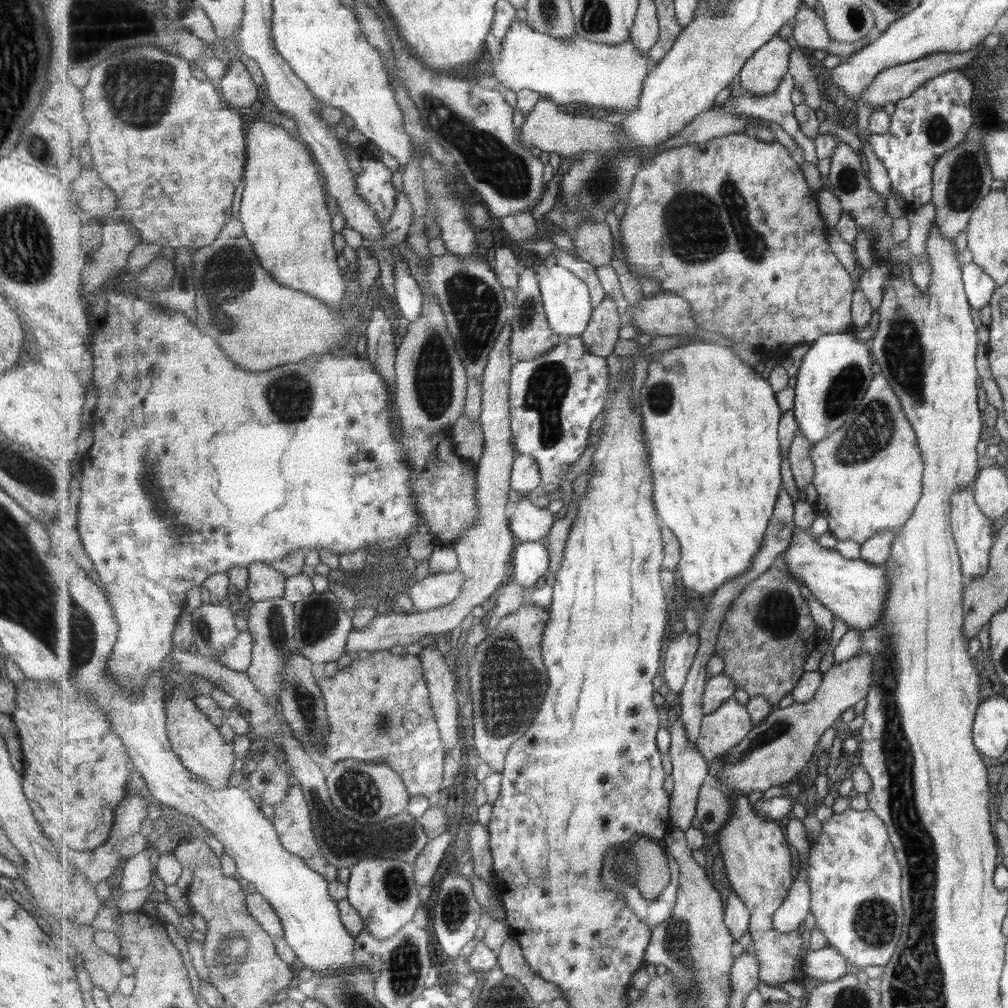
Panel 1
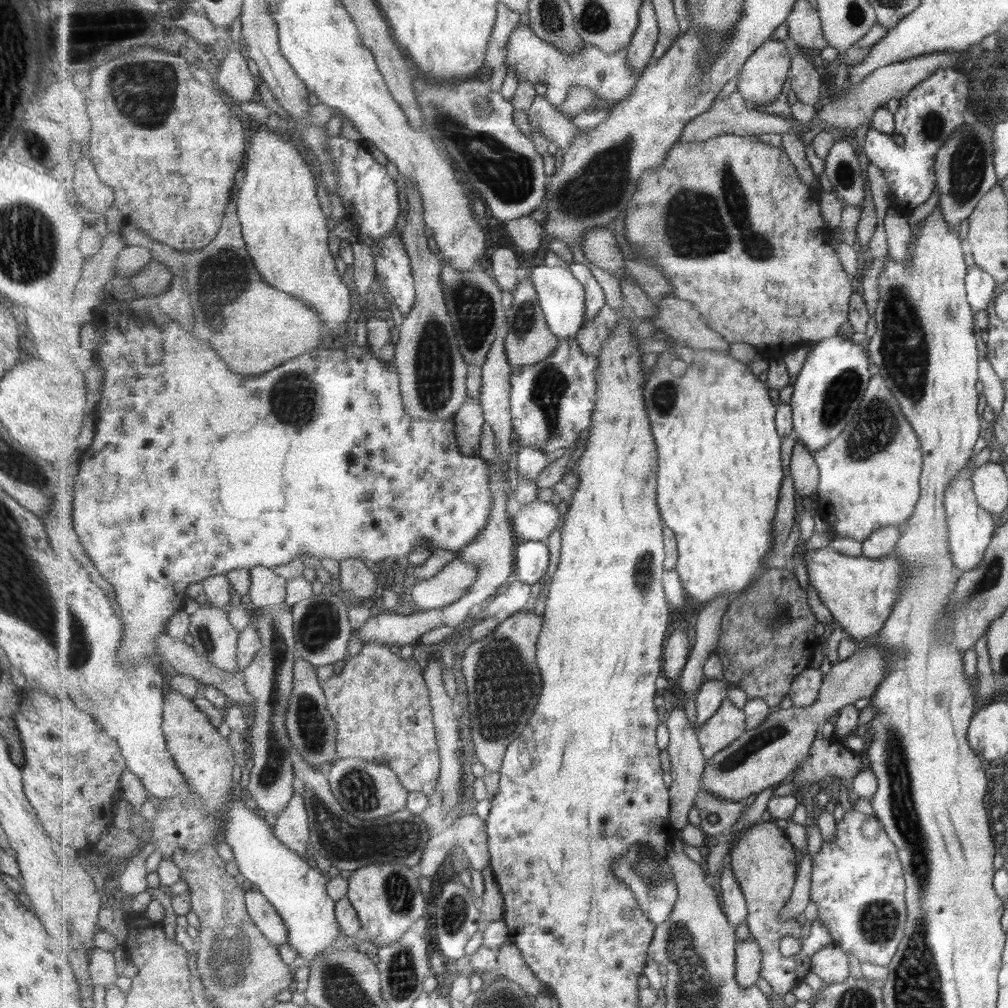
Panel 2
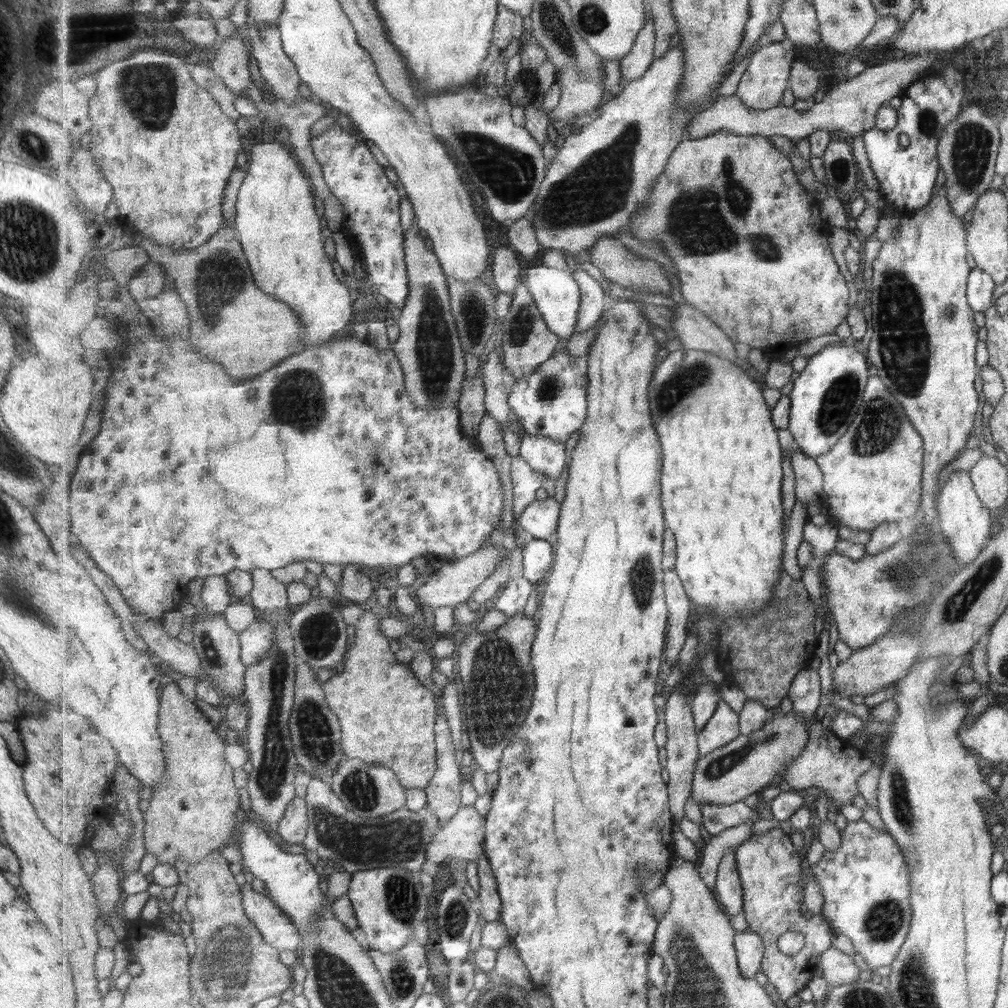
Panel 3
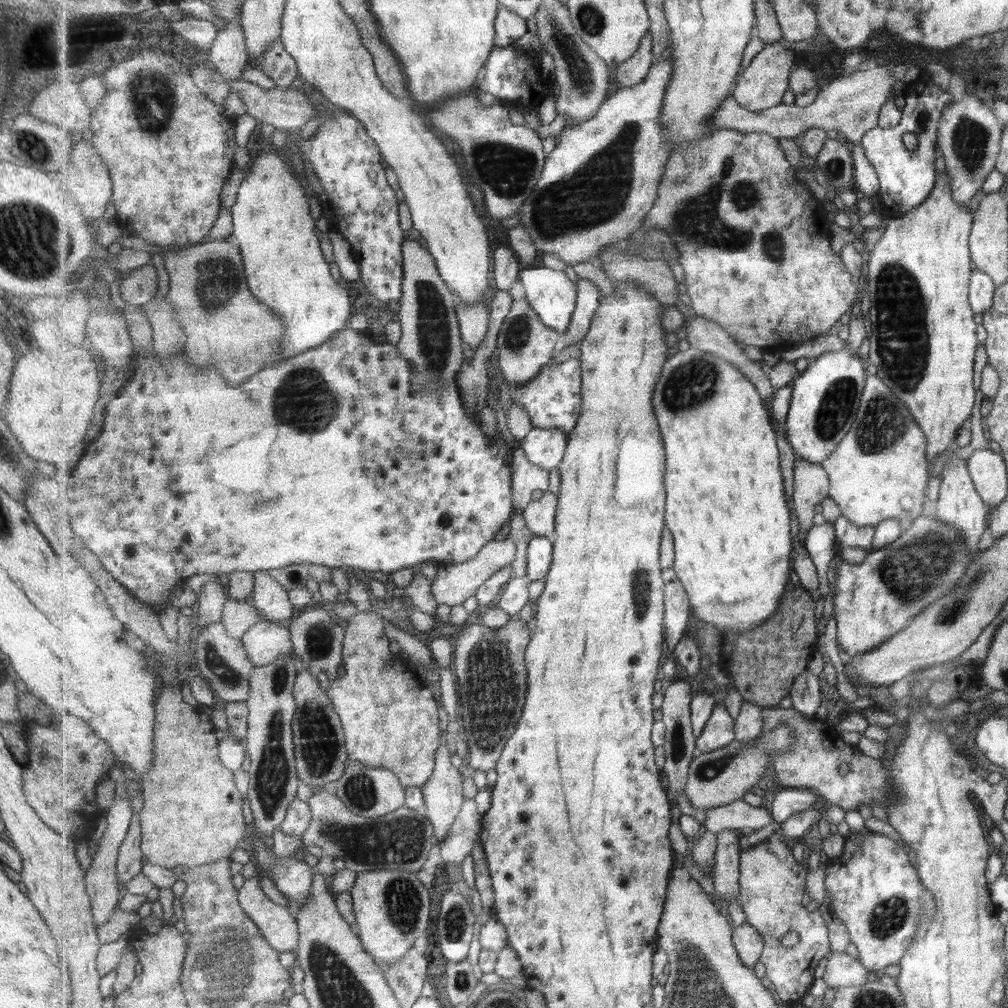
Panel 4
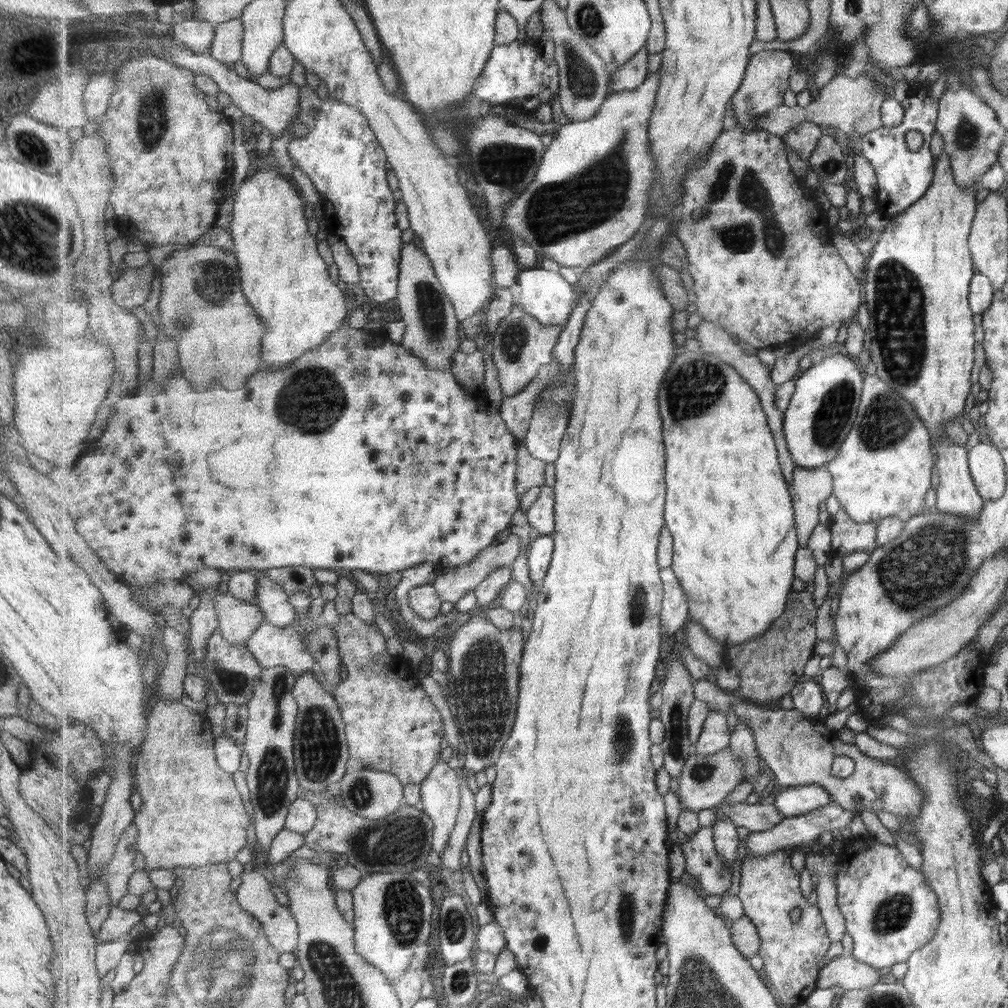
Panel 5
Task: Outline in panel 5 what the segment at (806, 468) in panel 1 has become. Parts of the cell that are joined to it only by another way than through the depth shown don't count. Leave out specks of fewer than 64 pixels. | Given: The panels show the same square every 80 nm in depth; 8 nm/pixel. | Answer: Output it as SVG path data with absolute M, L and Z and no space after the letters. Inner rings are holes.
M796 466L790 488L800 546L808 547L811 535L819 524L821 502L834 492L834 478L825 466L814 469Z

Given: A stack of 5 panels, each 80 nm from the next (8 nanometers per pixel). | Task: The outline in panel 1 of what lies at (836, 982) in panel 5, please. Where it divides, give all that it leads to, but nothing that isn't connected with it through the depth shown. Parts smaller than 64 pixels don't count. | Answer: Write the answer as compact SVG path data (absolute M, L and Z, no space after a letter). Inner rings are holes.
M832 945L821 950L809 951L803 957L803 974L822 982L839 980L849 972L850 964L847 959Z

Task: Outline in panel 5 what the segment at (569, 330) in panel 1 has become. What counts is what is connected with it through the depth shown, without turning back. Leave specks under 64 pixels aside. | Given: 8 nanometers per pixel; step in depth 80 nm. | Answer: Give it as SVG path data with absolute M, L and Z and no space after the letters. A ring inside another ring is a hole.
M523 269L517 283L520 286L519 304L540 323L545 326L568 324L570 314L576 307L576 290L559 272Z

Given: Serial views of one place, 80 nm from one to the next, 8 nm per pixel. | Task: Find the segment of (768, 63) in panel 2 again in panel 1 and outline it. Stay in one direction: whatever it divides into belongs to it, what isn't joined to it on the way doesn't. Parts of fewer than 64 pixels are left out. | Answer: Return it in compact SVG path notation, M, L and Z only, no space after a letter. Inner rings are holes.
M777 34L745 63L740 72L744 92L765 96L775 92L790 67L789 42Z

